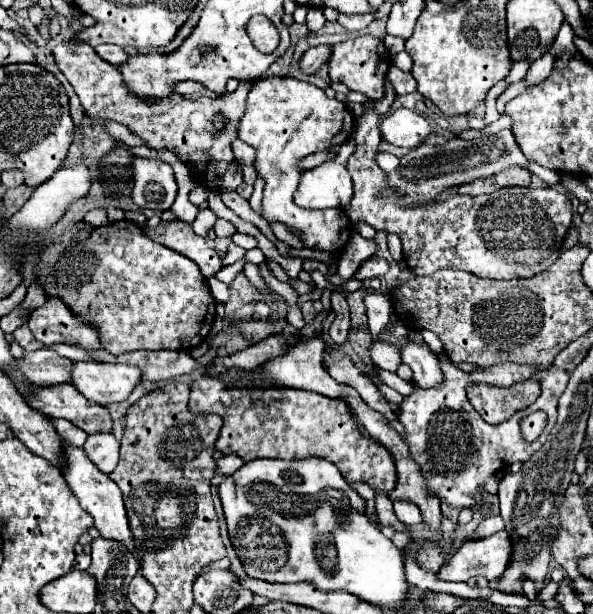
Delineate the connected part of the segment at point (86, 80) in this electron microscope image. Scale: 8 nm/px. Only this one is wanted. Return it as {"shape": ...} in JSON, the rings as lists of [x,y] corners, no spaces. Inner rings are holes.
{"shape":[[[65,41],[53,47],[53,57],[55,57],[59,71],[67,77],[67,81],[73,85],[75,93],[79,95],[85,115],[93,119],[105,117],[105,119],[123,123],[131,133],[141,137],[145,145],[149,145],[149,149],[153,151],[167,149],[173,155],[177,155],[179,161],[183,161],[187,167],[193,167],[197,173],[191,173],[191,175],[197,185],[207,187],[209,191],[219,191],[225,173],[219,173],[221,169],[213,169],[213,173],[199,173],[199,167],[227,167],[229,163],[235,161],[231,143],[233,139],[237,139],[237,125],[245,113],[245,99],[251,87],[249,81],[241,81],[235,93],[227,93],[215,99],[181,97],[179,93],[173,93],[163,99],[141,99],[125,87],[119,67],[103,61],[95,53],[95,49],[85,43],[71,49],[71,41]],[[219,111],[227,117],[227,127],[223,133],[215,135],[211,119]]]}

